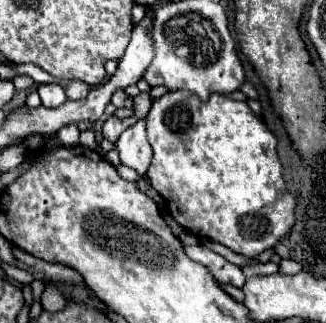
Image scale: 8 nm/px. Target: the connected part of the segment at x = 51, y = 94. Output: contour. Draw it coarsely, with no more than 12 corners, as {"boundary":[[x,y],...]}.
{"boundary":[[58,84],[38,88],[46,108],[58,108],[68,100]]}

